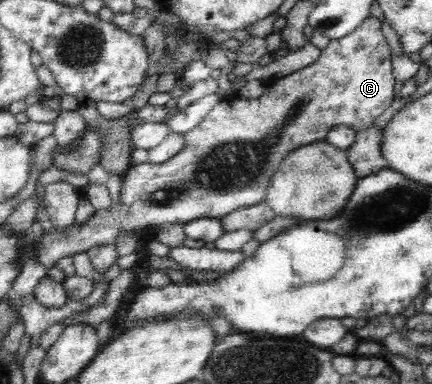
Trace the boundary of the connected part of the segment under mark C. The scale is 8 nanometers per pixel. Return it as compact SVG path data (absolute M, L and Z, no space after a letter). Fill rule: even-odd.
M367 17L353 32L344 36L344 38L339 38L336 40L330 40L330 44L323 50L319 58L309 64L309 66L304 66L287 76L282 76L275 78L267 83L265 92L259 96L259 98L238 98L236 96L226 97L223 100L220 100L216 105L213 106L211 112L209 112L204 119L192 129L188 130L184 134L184 138L187 138L187 146L177 154L177 156L171 157L171 160L167 160L162 164L154 163L141 163L133 165L133 168L128 168L128 170L123 174L123 188L121 188L121 204L113 204L113 210L101 210L97 209L97 212L83 224L77 224L73 222L71 226L63 228L63 230L58 230L58 228L52 227L48 233L42 234L42 238L39 243L36 243L34 240L33 234L28 231L27 234L23 234L23 238L20 241L20 246L22 246L22 254L19 255L18 261L22 262L22 266L27 261L27 257L31 258L32 256L38 258L38 261L43 268L47 270L51 269L53 266L56 266L57 261L65 256L73 257L78 253L87 253L87 250L93 248L93 246L103 246L104 244L115 244L115 238L125 232L125 230L138 230L141 233L141 228L151 227L151 224L169 224L173 223L186 223L196 218L223 218L226 214L232 213L234 210L253 206L264 202L266 195L266 190L269 188L270 182L272 180L273 174L277 172L281 161L296 148L299 146L305 146L312 142L323 141L327 136L327 133L336 126L348 126L353 128L357 133L359 131L365 130L374 124L374 120L383 114L387 107L393 102L393 86L395 86L395 79L393 77L393 67L391 67L390 59L390 47L387 44L387 40L383 36L381 31L382 22L375 17Z

